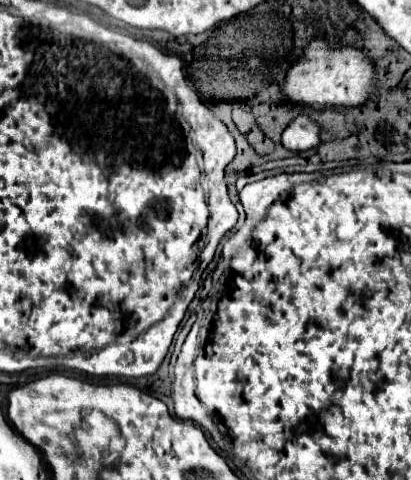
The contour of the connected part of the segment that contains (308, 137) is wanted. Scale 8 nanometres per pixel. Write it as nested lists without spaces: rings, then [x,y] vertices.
[[[306,115],[296,117],[282,133],[282,145],[290,151],[308,151],[316,149],[320,143],[318,125],[310,121]]]

